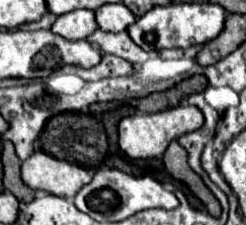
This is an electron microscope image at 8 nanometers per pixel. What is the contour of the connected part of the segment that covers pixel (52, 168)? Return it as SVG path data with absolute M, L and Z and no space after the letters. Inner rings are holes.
M37 151L23 161L21 177L31 189L59 197L73 197L85 183L91 181L91 175L85 167L59 161L43 151Z

